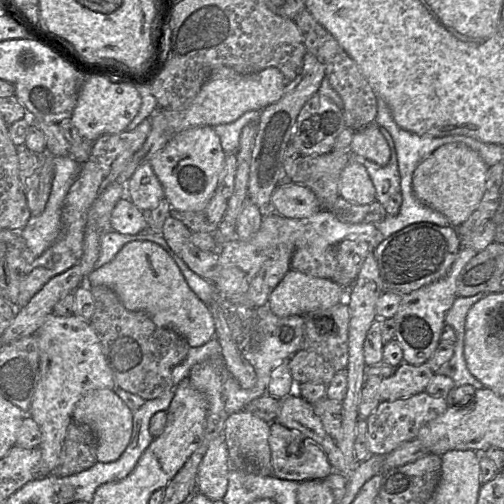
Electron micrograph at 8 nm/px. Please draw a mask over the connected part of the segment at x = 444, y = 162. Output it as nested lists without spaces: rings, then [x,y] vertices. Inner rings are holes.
[[[443,144],[415,169],[413,192],[421,203],[444,214],[450,226],[458,227],[477,209],[485,193],[488,170],[480,155],[467,145]]]

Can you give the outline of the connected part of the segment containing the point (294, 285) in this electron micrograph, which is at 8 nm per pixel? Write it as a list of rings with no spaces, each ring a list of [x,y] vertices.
[[[289,270],[270,294],[268,306],[278,317],[306,315],[346,300],[347,291],[336,282]]]

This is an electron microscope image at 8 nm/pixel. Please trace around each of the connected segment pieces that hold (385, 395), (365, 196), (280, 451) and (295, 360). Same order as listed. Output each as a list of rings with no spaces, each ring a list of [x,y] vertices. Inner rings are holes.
[[[402,362],[390,377],[367,377],[364,387],[371,389],[380,402],[394,401],[424,392],[434,374],[428,363],[414,366]]]
[[[353,157],[343,169],[339,182],[339,194],[344,199],[366,205],[376,200],[376,190],[365,166]]]
[[[273,422],[270,424],[269,444],[273,475],[279,479],[299,483],[323,480],[334,471],[323,448],[298,430]],[[291,442],[302,443],[300,453],[288,453]]]
[[[301,349],[287,361],[294,381],[329,384],[336,374],[332,365],[314,351]]]

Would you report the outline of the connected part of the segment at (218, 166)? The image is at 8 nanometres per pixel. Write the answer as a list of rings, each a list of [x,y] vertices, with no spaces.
[[[199,126],[174,134],[150,164],[160,181],[171,209],[195,212],[206,207],[224,168],[226,153],[213,127]]]

